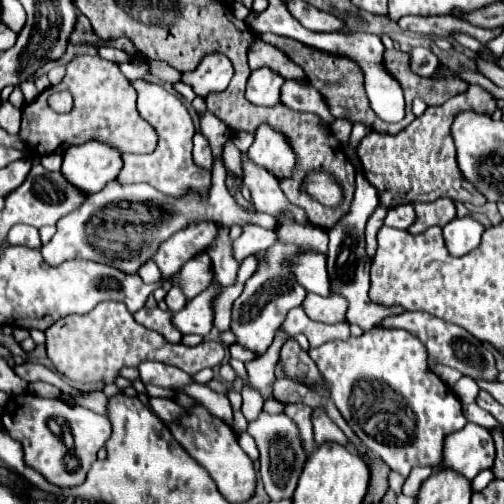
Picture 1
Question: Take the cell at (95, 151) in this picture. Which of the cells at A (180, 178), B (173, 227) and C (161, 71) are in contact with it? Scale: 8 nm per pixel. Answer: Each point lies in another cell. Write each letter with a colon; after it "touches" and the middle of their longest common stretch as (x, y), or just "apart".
A: touches (122, 166)
B: touches (103, 187)
C: apart

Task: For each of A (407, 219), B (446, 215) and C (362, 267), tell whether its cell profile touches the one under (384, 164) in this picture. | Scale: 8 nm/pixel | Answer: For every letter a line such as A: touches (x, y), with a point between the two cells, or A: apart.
A: touches (400, 205)
B: touches (433, 200)
C: touches (372, 185)

